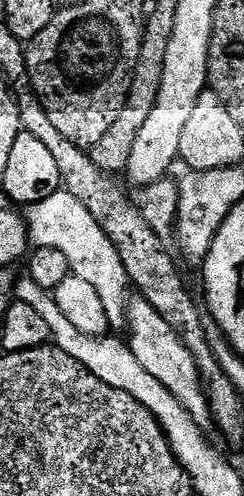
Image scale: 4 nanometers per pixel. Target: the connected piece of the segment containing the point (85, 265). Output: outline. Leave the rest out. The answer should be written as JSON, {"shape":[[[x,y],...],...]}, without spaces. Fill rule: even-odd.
{"shape":[[[61,188],[54,192],[54,196],[46,196],[46,200],[27,207],[26,221],[29,243],[33,247],[58,248],[58,252],[65,254],[66,260],[70,260],[72,274],[86,280],[86,284],[94,284],[94,292],[98,292],[98,300],[102,300],[109,327],[116,332],[123,331],[128,324],[128,273],[98,220],[86,212],[86,204],[74,200],[68,190]]]}

